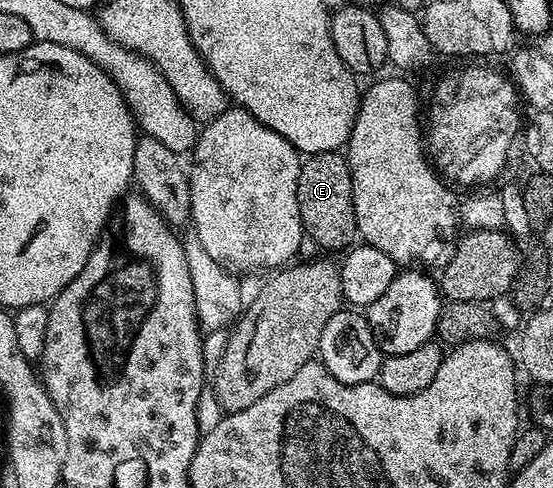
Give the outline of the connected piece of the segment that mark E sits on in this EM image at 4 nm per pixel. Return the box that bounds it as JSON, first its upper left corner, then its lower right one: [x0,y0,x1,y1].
[297,151,358,250]

